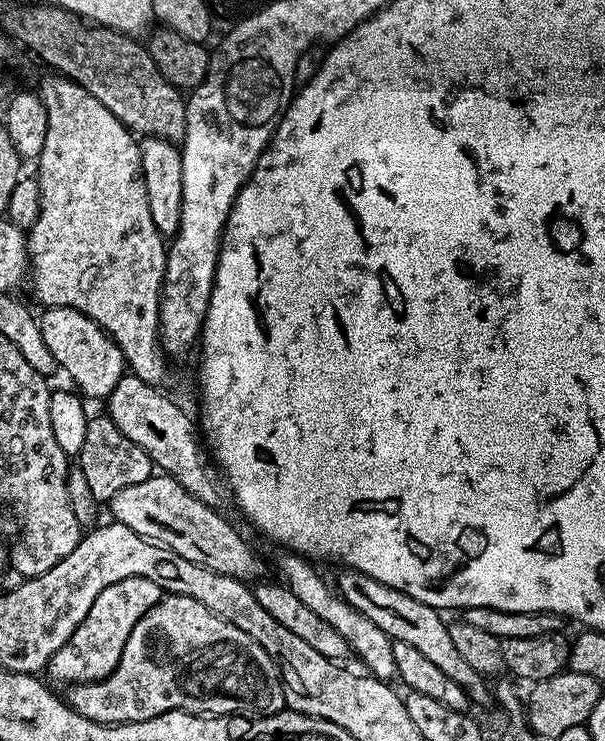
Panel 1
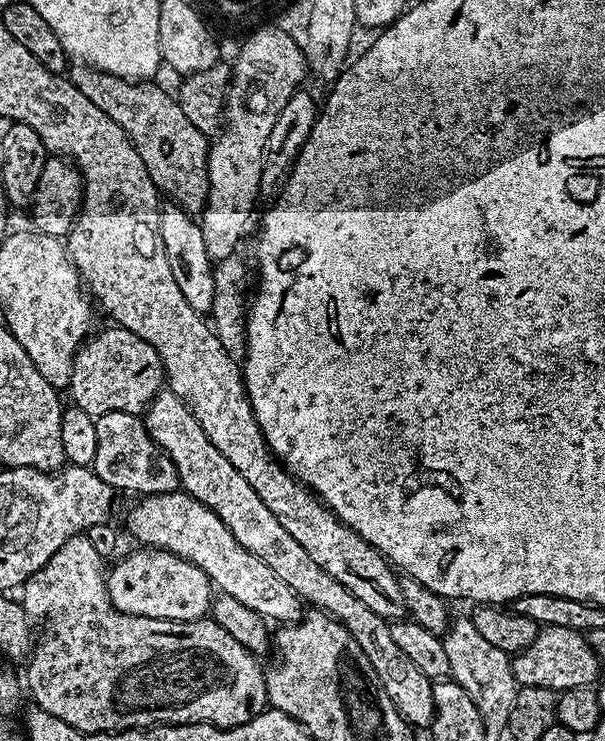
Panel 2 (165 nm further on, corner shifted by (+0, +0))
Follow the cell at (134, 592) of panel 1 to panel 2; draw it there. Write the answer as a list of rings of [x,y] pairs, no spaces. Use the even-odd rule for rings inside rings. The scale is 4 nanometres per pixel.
[[[144,546],[136,551],[140,552],[118,561],[106,576],[110,602],[118,611],[163,620],[198,620],[209,615],[214,589],[202,569],[162,548]]]

